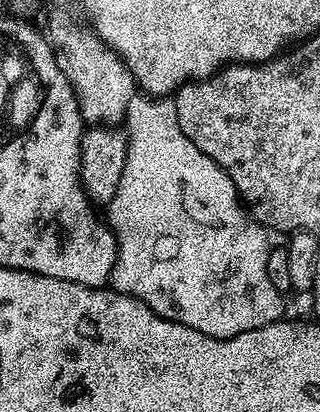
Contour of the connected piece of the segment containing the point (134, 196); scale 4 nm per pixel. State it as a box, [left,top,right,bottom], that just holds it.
[106,94,285,340]

